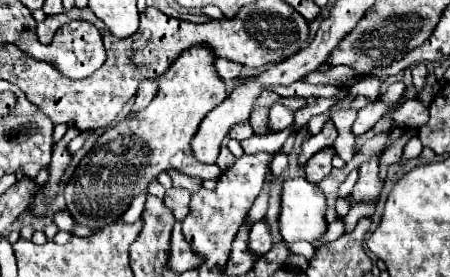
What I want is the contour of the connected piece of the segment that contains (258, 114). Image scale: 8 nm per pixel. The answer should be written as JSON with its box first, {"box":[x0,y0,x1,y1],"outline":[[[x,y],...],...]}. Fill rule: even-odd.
{"box":[250,106,270,136],"outline":[[[256,106],[256,108],[254,108],[252,120],[250,120],[254,134],[258,134],[258,136],[270,134],[270,130],[268,130],[268,112],[270,112],[270,110],[268,110],[268,108],[262,108],[262,106]]]}

